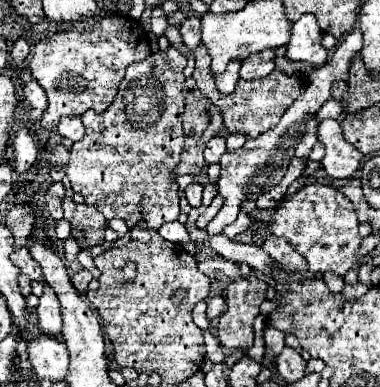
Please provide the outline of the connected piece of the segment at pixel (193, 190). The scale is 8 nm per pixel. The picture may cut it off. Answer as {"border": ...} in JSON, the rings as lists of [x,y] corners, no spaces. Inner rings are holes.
{"border":[[[192,182],[192,184],[184,190],[184,194],[186,194],[190,206],[194,206],[194,208],[200,206],[200,202],[202,202],[202,184],[200,184],[200,182]]]}

